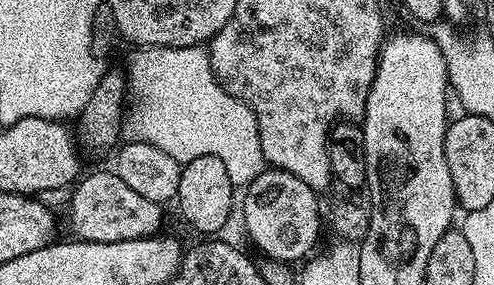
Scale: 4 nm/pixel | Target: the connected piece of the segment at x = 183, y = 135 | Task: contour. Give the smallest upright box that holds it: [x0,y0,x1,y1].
[124,45,267,187]

